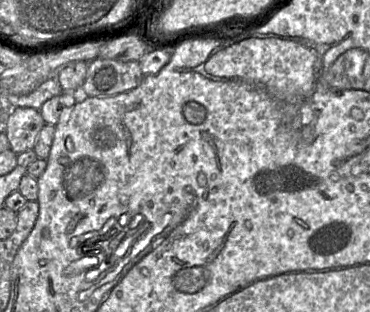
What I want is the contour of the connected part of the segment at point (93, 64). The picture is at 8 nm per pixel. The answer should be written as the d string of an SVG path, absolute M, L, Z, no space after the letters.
M97 57L87 65L85 80L81 88L88 96L112 96L130 91L140 85L144 78L139 61L117 61Z

